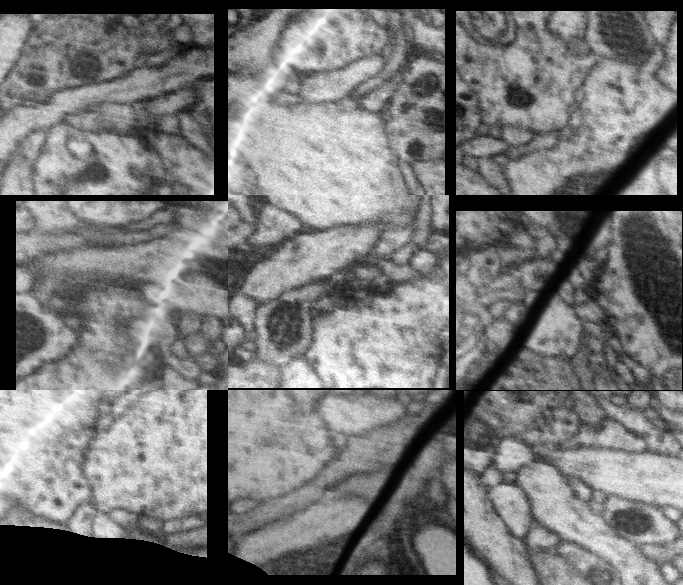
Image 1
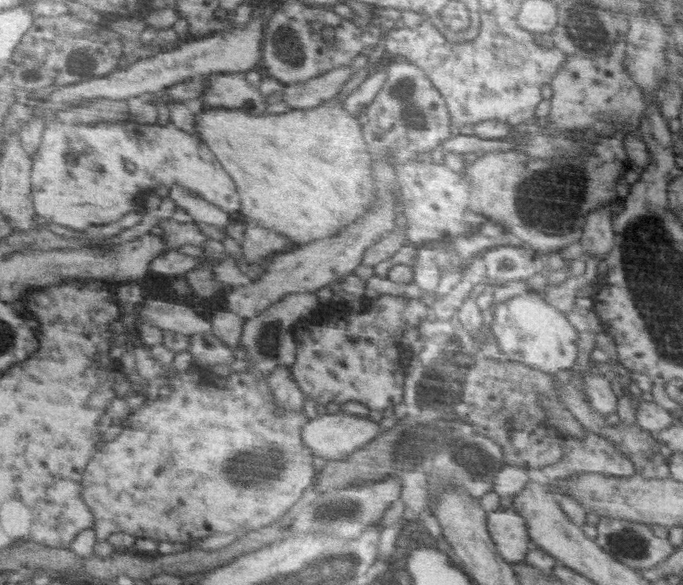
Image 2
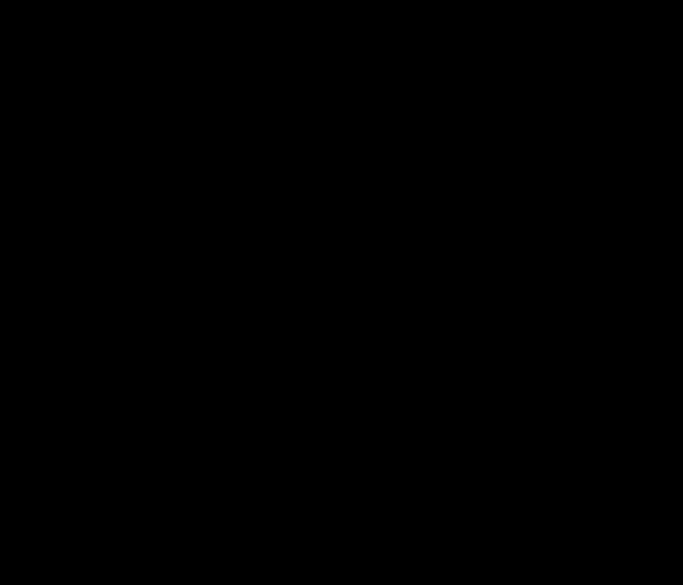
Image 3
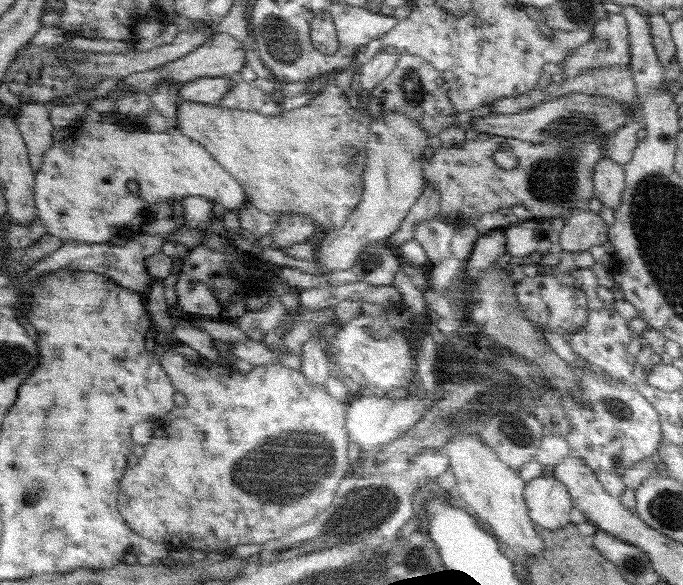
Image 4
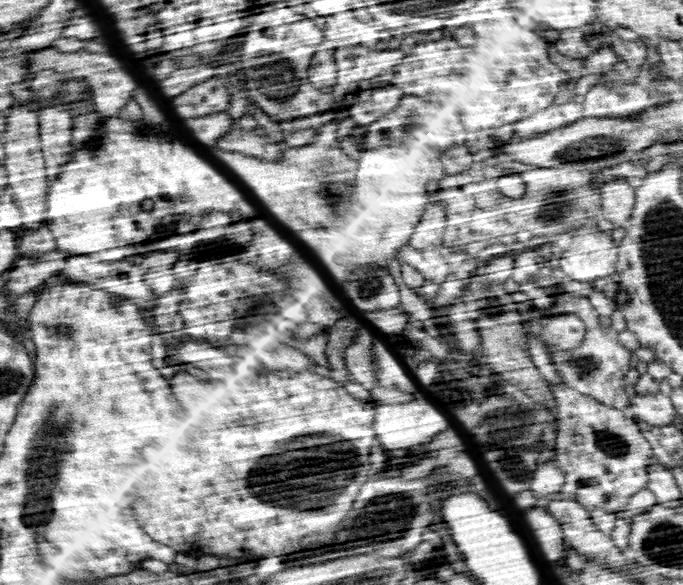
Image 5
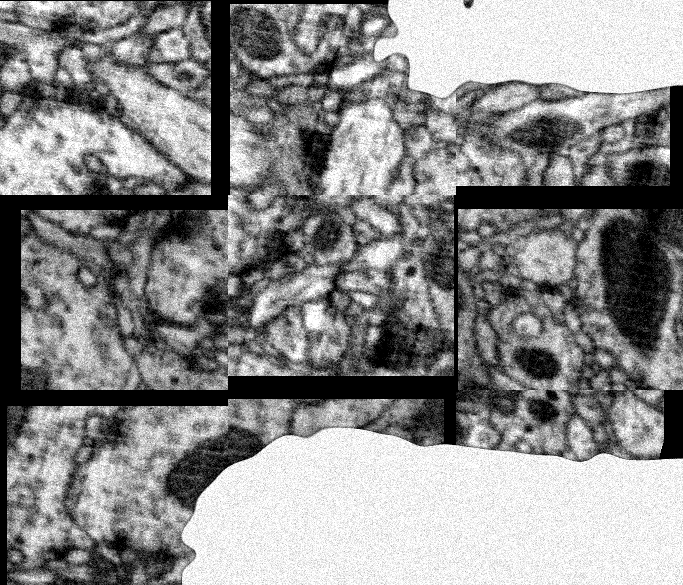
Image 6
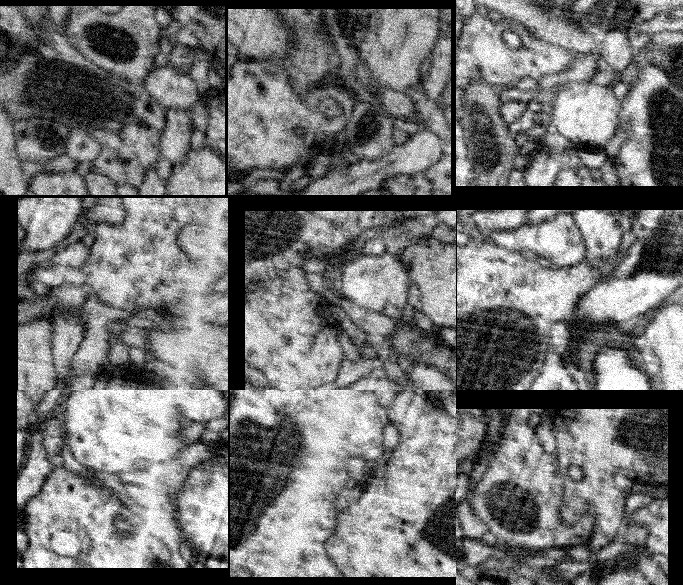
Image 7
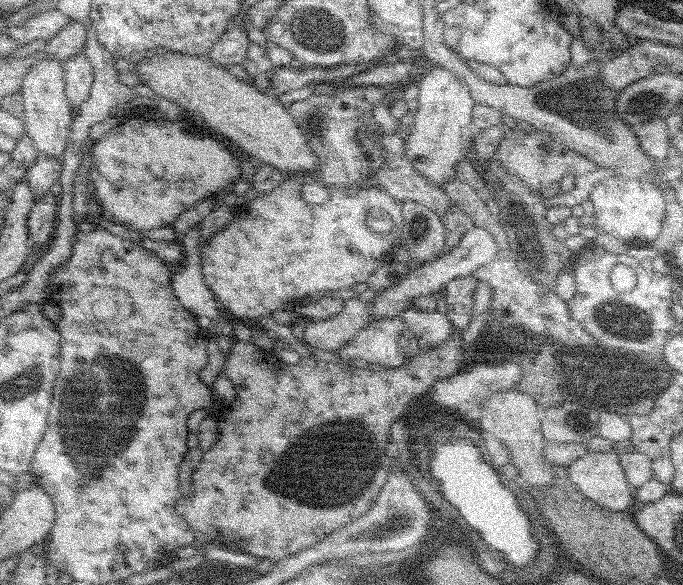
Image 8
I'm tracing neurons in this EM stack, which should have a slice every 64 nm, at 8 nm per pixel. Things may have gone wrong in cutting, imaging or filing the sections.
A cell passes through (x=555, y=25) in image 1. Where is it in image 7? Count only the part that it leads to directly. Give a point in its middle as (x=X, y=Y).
(x=381, y=283)

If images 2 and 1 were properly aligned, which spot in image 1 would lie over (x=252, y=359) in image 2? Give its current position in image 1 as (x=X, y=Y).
(x=272, y=339)

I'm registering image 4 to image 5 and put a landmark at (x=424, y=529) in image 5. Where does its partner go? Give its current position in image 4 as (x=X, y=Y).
(x=400, y=526)

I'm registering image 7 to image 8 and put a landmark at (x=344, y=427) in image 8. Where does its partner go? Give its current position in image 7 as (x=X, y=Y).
(x=506, y=316)

